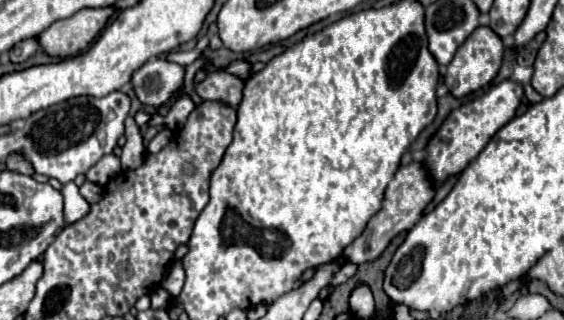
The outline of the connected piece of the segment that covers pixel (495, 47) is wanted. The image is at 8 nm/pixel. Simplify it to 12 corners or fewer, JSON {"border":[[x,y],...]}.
{"border":[[478,27],[446,67],[454,97],[486,87],[504,55],[502,39]]}

